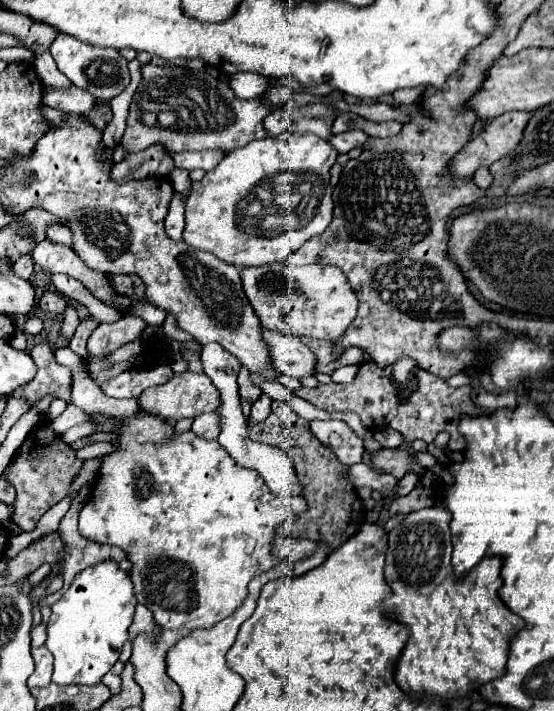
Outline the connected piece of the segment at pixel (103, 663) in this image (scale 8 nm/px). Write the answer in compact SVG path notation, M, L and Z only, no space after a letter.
M101 561L97 565L91 565L75 575L69 589L63 593L63 597L53 605L51 619L47 623L47 649L55 657L53 665L53 681L59 685L97 685L103 675L115 665L119 659L121 647L127 641L129 627L133 623L135 613L135 593L133 593L133 581L131 575L123 569L119 569L117 561Z

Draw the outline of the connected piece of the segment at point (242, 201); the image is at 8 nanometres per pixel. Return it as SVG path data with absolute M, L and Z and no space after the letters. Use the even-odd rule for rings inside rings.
M285 131L279 137L257 139L241 149L225 153L217 167L207 171L201 181L191 183L185 205L183 241L199 251L213 253L217 259L235 267L267 265L287 259L307 239L321 235L333 219L329 169L333 167L335 157L337 151L329 141L323 141L317 135L295 135L293 131ZM283 171L305 171L307 187L299 209L285 215L279 213L277 205L265 201L265 191L273 189L271 181ZM299 213L305 217L299 219Z

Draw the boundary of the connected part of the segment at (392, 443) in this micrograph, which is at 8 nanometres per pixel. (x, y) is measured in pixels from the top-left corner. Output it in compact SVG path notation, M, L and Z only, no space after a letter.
M379 429L379 431L375 431L375 439L383 447L391 447L391 449L403 445L403 435L397 433L397 431L393 431L393 429Z

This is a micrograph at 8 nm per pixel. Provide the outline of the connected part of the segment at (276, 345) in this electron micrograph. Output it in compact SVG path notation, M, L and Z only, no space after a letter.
M263 329L263 337L271 349L271 361L281 369L281 373L293 379L315 375L315 353L301 339L267 329Z

